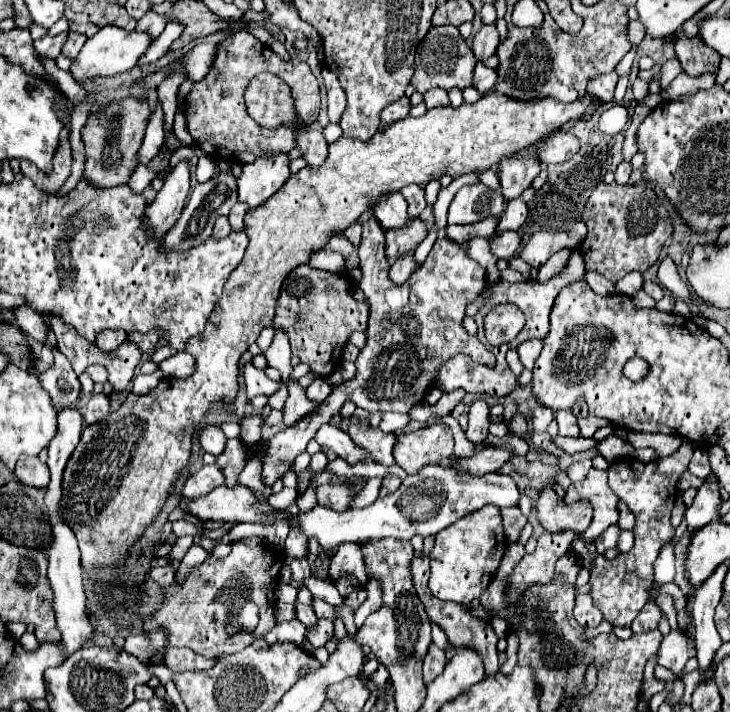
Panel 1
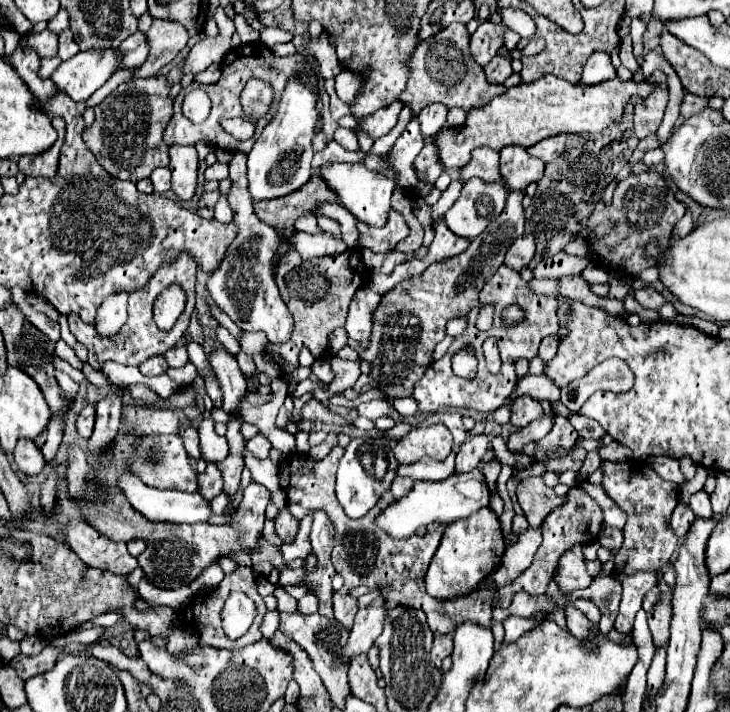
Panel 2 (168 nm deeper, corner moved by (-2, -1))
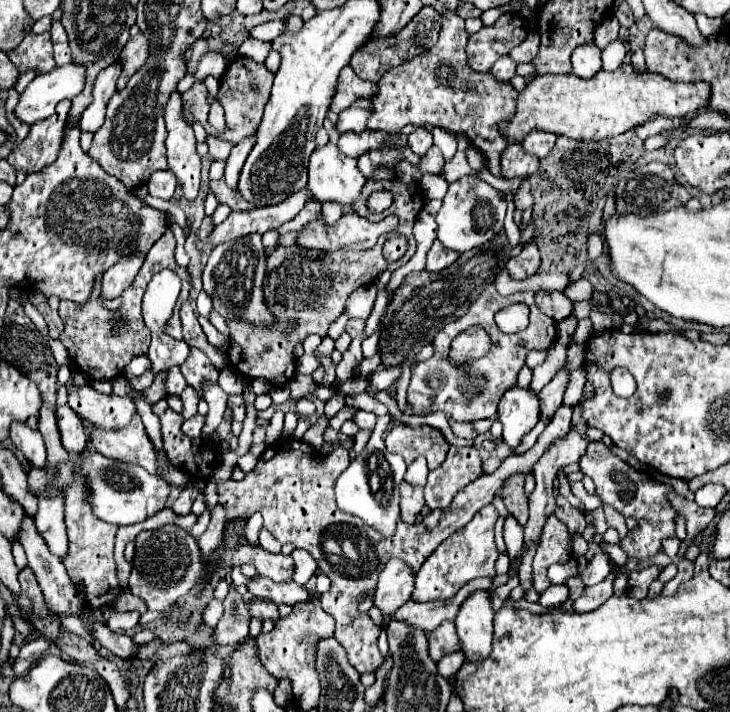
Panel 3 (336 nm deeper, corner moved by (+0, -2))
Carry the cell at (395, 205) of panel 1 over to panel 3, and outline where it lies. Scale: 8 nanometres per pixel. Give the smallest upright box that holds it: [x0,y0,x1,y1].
[308,144,366,212]

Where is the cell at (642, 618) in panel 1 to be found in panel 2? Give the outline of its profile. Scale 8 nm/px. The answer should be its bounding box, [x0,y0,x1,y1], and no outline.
[614,571,657,634]

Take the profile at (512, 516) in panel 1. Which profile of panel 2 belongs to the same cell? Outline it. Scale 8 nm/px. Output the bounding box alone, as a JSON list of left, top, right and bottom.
[482,459,502,485]

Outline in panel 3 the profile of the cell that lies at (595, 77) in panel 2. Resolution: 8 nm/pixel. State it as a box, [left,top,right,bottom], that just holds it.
[572,44,602,78]

